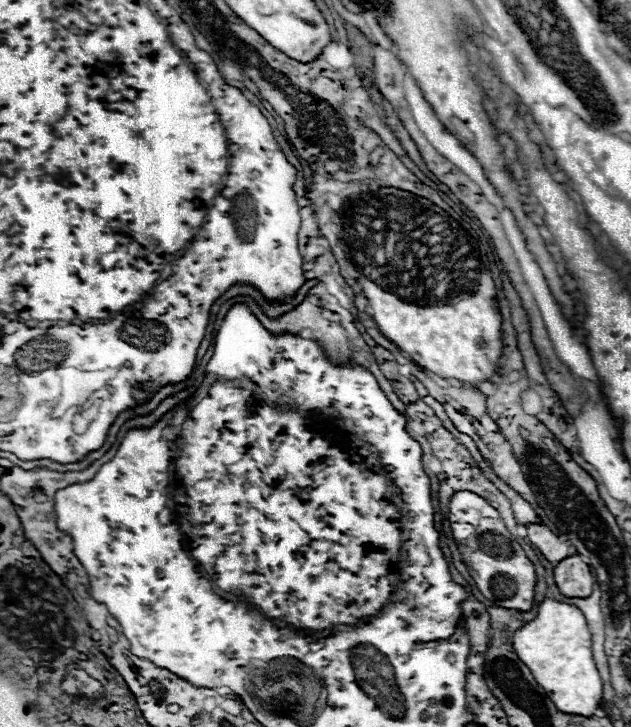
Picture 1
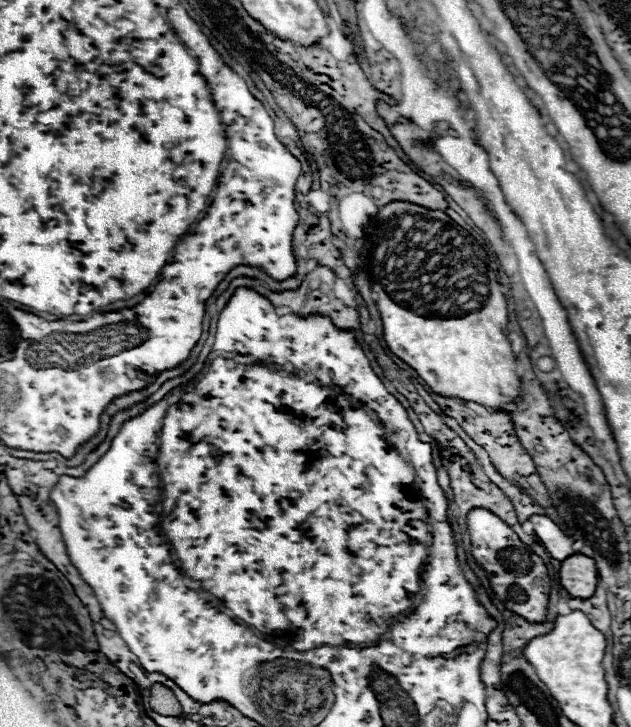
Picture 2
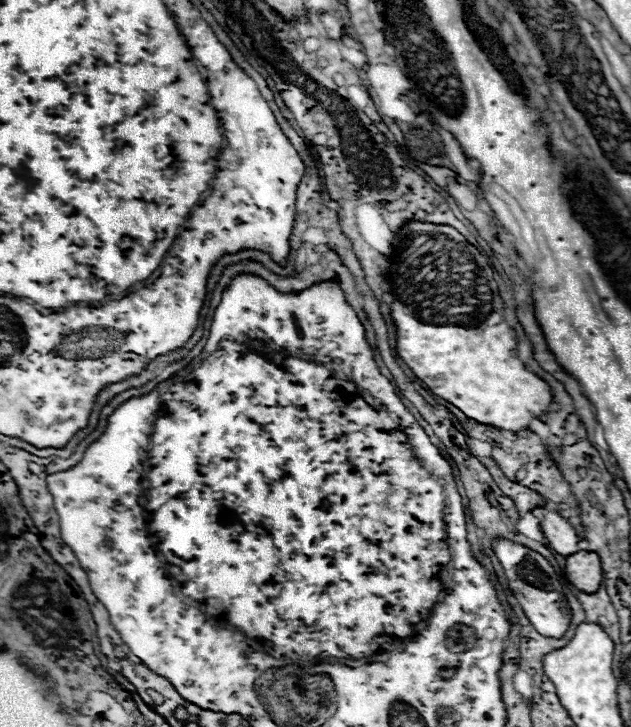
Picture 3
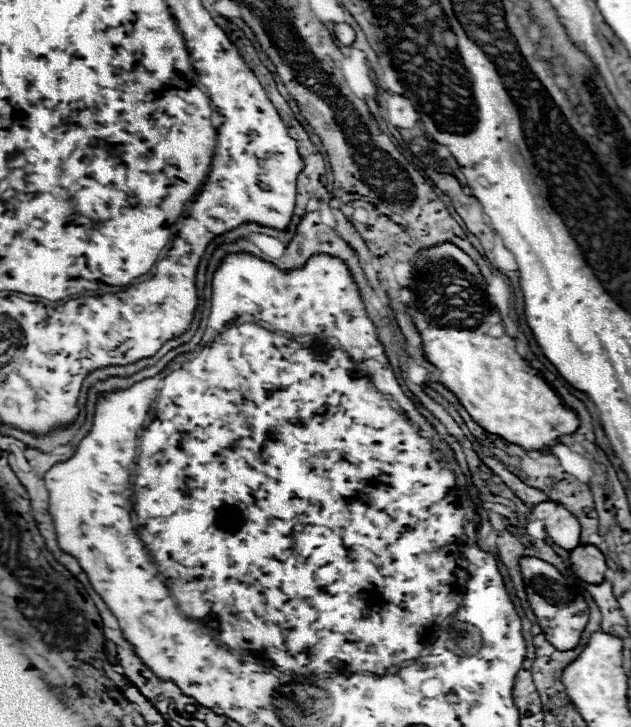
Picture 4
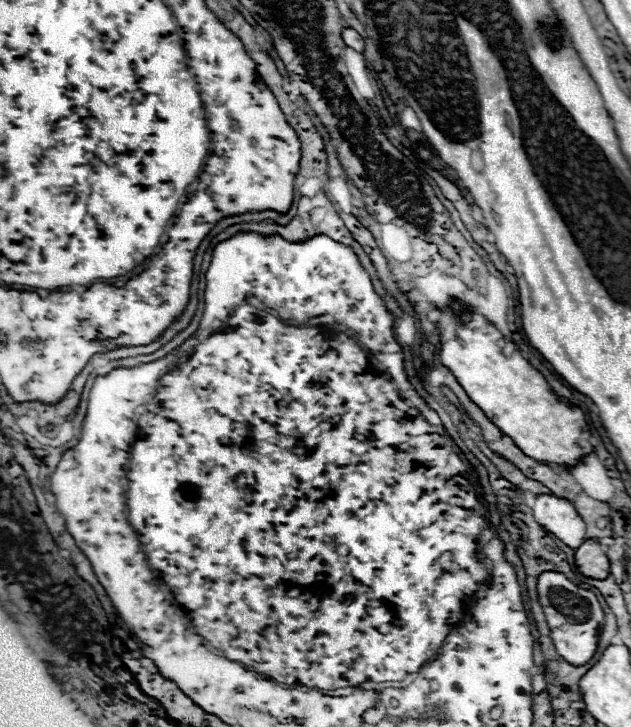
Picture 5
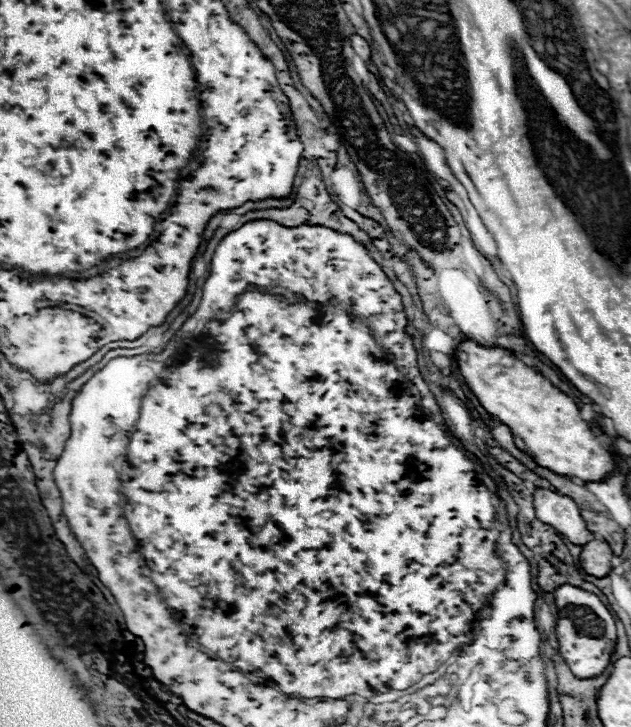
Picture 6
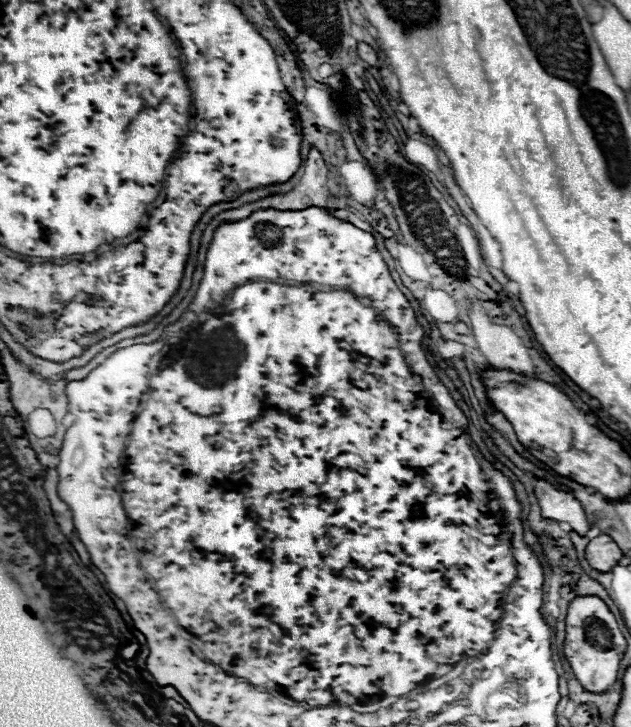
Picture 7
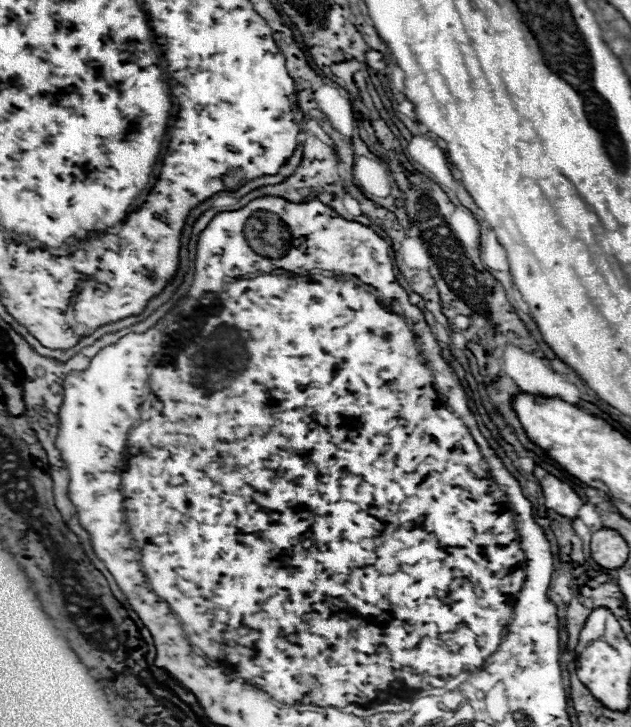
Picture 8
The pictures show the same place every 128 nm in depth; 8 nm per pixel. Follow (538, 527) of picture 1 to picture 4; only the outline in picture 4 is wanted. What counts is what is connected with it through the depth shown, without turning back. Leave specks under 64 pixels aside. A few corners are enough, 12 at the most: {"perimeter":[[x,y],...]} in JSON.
{"perimeter":[[540,502],[532,514],[556,546],[580,546],[580,524],[562,504]]}

